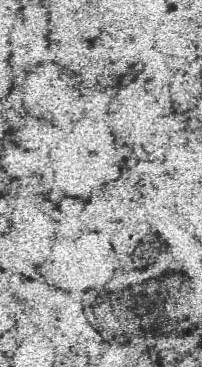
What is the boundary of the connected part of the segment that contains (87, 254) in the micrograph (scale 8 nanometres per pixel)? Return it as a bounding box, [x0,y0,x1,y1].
[38,196,116,294]

